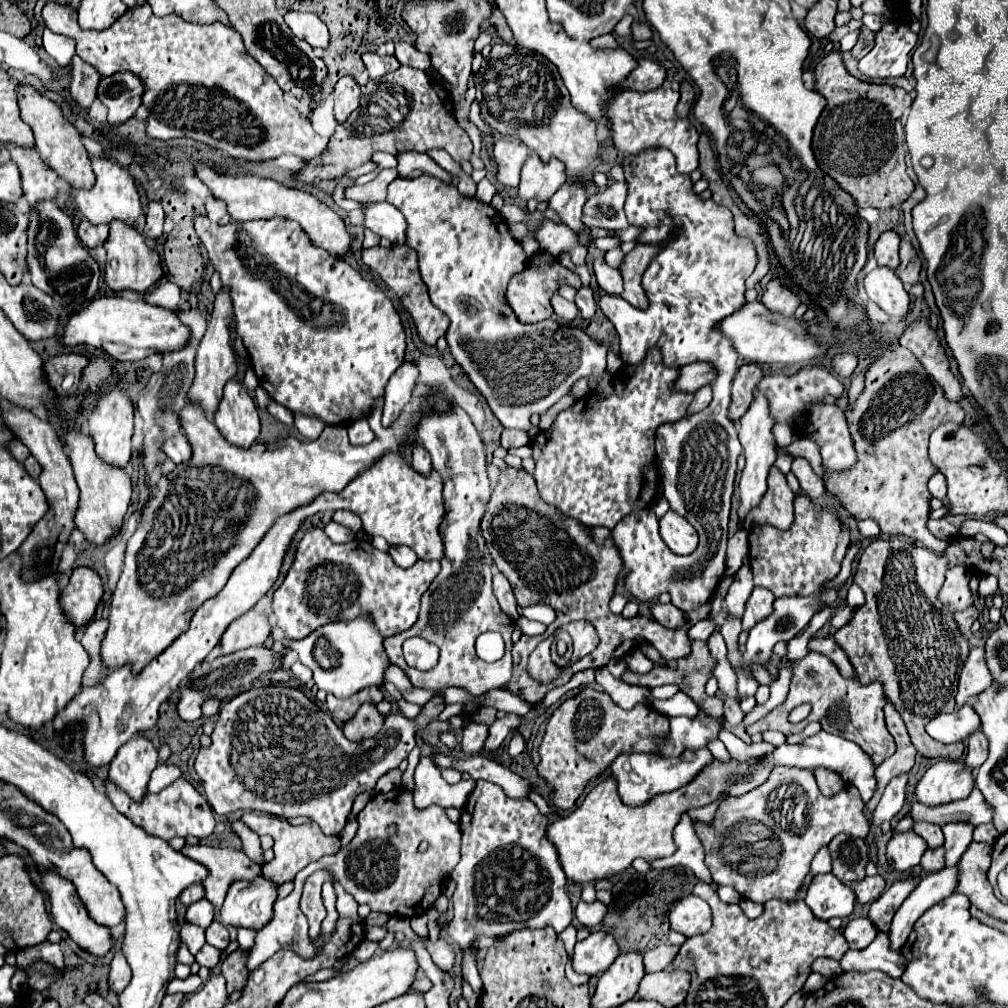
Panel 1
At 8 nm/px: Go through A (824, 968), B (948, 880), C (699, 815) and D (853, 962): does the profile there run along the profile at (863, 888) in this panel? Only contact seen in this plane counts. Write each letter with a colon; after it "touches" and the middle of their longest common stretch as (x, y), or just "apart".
A: apart
B: apart
C: apart
D: apart

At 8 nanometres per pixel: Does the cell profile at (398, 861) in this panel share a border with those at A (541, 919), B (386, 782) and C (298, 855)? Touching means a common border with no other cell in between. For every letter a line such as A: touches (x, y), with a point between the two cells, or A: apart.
A: touches (459, 849)
B: touches (389, 790)
C: touches (326, 855)

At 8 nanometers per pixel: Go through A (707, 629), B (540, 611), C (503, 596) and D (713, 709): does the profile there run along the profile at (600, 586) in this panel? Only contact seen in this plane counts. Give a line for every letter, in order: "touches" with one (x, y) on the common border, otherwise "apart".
A: touches (693, 625)
B: touches (548, 606)
C: touches (508, 582)
D: touches (685, 656)

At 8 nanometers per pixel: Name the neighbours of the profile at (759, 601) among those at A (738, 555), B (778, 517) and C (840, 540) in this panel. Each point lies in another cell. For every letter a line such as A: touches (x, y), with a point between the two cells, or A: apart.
A: apart
B: apart
C: touches (766, 588)

